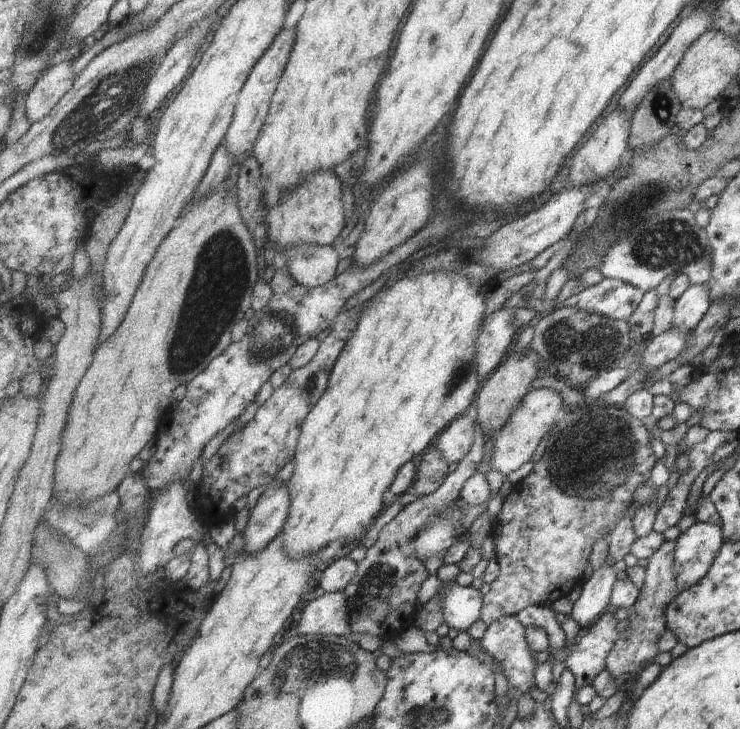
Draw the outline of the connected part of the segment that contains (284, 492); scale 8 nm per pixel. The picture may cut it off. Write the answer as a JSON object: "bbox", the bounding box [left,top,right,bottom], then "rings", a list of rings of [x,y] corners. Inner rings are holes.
{"bbox":[241,482,291,554],"rings":[[[274,482],[260,496],[255,507],[249,512],[249,520],[241,535],[247,554],[265,550],[283,530],[291,510],[289,483]]]}

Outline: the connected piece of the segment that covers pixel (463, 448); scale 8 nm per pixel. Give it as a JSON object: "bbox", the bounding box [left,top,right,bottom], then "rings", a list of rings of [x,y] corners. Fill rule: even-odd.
{"bbox":[436,415,475,464],"rings":[[[464,415],[453,421],[436,442],[437,450],[449,464],[463,462],[475,444],[475,420]]]}

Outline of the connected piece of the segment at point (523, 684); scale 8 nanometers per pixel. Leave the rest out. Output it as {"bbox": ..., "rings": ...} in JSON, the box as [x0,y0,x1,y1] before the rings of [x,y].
{"bbox":[481,615,537,700],"rings":[[[515,615],[501,617],[499,620],[487,626],[483,638],[481,639],[483,649],[488,652],[495,661],[501,662],[504,672],[508,678],[508,691],[506,700],[519,700],[523,694],[529,690],[537,688],[535,680],[536,669],[535,653],[531,650],[530,643],[527,642],[527,630],[525,626],[517,620]]]}

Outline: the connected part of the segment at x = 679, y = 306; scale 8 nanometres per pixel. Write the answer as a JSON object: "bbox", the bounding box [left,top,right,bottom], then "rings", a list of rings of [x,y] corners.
{"bbox":[673,283,710,332],"rings":[[[703,283],[689,285],[679,298],[675,299],[673,327],[677,332],[692,331],[710,305],[707,288]]]}

